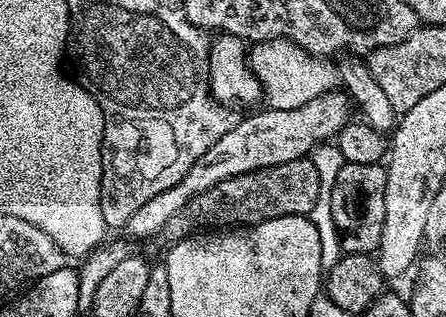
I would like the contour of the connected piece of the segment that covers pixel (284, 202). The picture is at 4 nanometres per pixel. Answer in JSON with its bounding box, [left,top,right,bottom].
[164,157,320,244]

